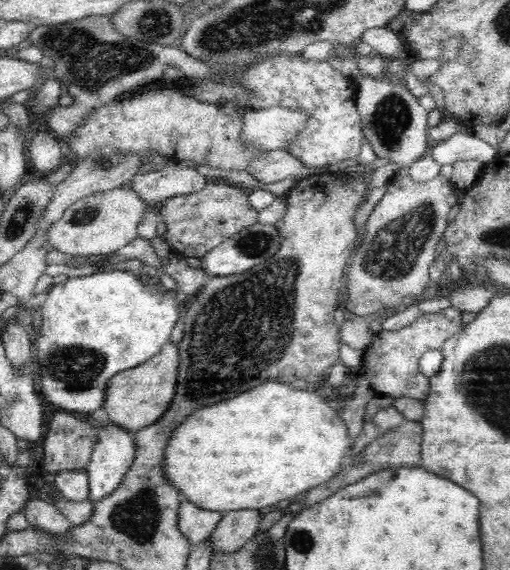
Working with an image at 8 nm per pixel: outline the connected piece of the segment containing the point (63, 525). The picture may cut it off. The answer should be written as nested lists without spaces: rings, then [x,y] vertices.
[[[30,498],[25,503],[24,514],[31,527],[42,529],[49,535],[56,535],[56,537],[63,537],[69,533],[71,524],[65,518],[63,513],[54,503],[47,500],[37,498]]]

